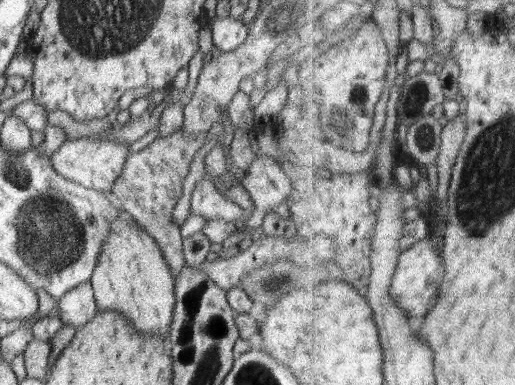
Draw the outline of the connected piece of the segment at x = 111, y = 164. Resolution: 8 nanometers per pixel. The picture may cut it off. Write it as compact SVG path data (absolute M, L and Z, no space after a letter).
M82 136L74 140L66 140L51 154L52 168L64 178L80 184L84 189L96 190L106 194L114 187L114 183L122 174L127 156L128 142L118 142L105 138L100 141L96 137Z

